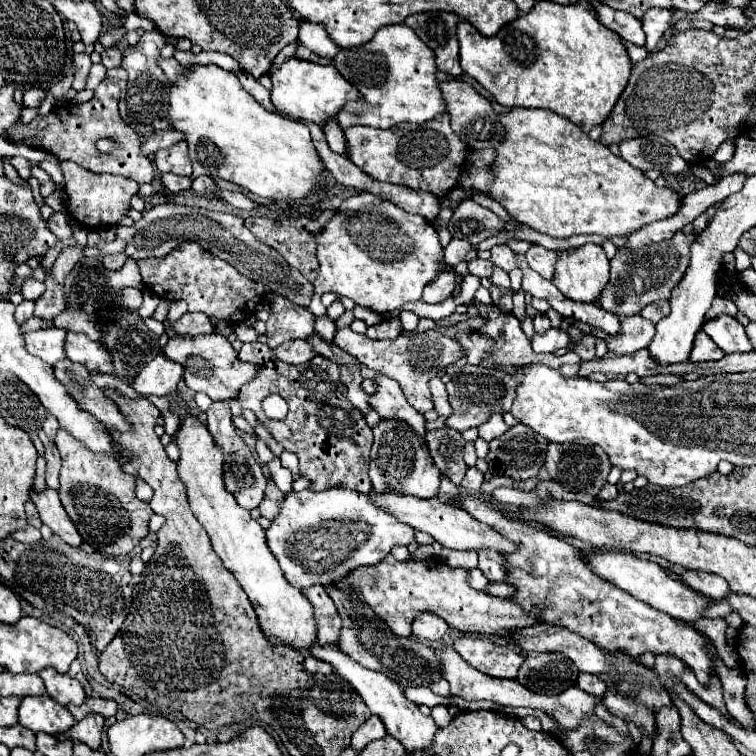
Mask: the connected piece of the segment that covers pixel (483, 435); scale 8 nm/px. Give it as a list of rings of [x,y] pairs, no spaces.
[[[494,413],[486,423],[482,423],[478,427],[478,433],[480,433],[480,439],[484,439],[484,441],[490,443],[492,439],[500,437],[506,429],[508,429],[508,425],[502,421],[502,415],[500,413]]]

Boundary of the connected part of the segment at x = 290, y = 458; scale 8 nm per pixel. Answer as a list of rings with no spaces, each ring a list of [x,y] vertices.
[[[284,451],[279,456],[281,464],[284,468],[290,470],[292,473],[293,479],[296,480],[299,478],[299,461],[296,454]]]

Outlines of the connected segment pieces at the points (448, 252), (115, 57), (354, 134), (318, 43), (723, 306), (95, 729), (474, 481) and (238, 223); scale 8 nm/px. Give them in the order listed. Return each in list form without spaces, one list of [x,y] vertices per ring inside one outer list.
[[[452,239],[450,245],[444,249],[444,261],[448,265],[458,265],[460,261],[466,259],[466,253],[470,251],[470,243],[462,241],[462,239]]]
[[[110,47],[110,49],[106,49],[106,51],[102,53],[102,65],[104,65],[106,69],[118,67],[120,61],[122,61],[122,53],[120,53],[118,47]]]
[[[444,113],[422,125],[406,123],[394,125],[390,129],[374,129],[356,125],[344,131],[350,145],[350,161],[358,165],[364,173],[378,181],[388,181],[394,185],[404,185],[416,191],[426,191],[436,197],[452,191],[460,179],[462,167],[468,165],[468,147],[454,133],[450,117]]]
[[[300,23],[298,39],[302,45],[306,45],[310,51],[318,53],[320,57],[334,59],[340,51],[340,47],[326,33],[324,25],[318,25],[318,23]]]
[[[716,295],[710,307],[710,311],[706,313],[706,321],[714,319],[714,317],[720,317],[722,313],[728,313],[728,315],[736,315],[736,307],[734,307],[734,303],[732,303],[732,301],[720,299],[720,296]]]
[[[86,715],[82,721],[76,721],[76,725],[72,729],[68,729],[66,733],[60,733],[58,739],[70,739],[70,741],[82,741],[86,743],[90,749],[98,749],[100,747],[100,735],[102,735],[102,727],[104,727],[104,719],[100,715]]]
[[[468,467],[468,471],[466,471],[466,477],[462,479],[462,487],[464,489],[468,489],[468,491],[474,491],[474,493],[480,493],[480,485],[482,485],[482,481],[484,481],[484,475],[476,469],[476,467]]]
[[[164,203],[156,205],[150,211],[144,213],[140,221],[134,223],[134,227],[116,227],[116,237],[126,241],[126,255],[138,259],[146,257],[164,257],[170,251],[174,251],[184,241],[196,241],[212,255],[228,261],[238,273],[246,275],[252,281],[262,283],[266,289],[276,291],[284,297],[288,297],[292,303],[308,307],[310,299],[314,295],[314,285],[306,281],[306,277],[288,267],[286,261],[268,245],[262,245],[246,227],[244,219],[220,211],[210,211],[202,207],[190,207],[190,205],[176,205],[176,203]]]

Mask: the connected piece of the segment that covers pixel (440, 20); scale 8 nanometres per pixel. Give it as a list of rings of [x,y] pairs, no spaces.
[[[446,11],[416,13],[404,21],[436,53],[438,69],[454,77],[462,73],[458,59],[458,39],[456,39],[458,21],[460,17],[456,13]]]

